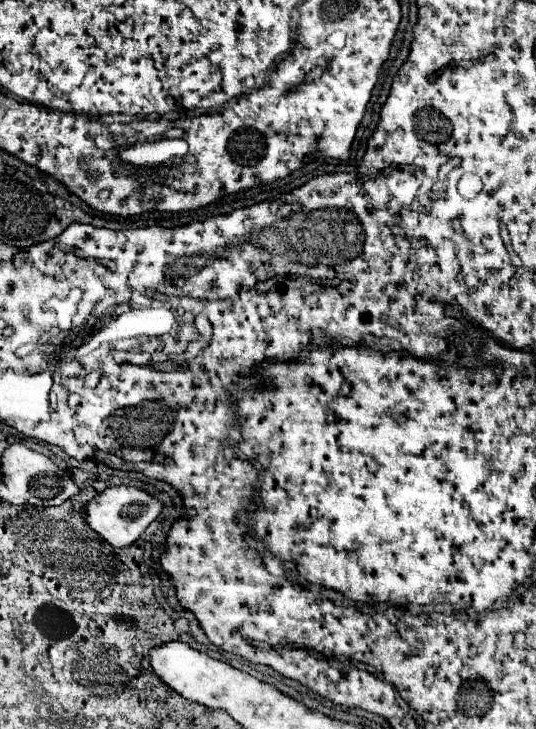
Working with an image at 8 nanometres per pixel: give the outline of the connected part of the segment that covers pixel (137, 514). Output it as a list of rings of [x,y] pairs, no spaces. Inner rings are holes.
[[[117,485],[117,487],[105,489],[101,495],[97,495],[93,501],[87,503],[85,521],[113,547],[127,547],[127,545],[133,545],[141,537],[141,533],[145,533],[145,529],[159,517],[161,509],[163,509],[163,503],[153,495],[149,495],[147,491],[129,487],[129,485]]]

